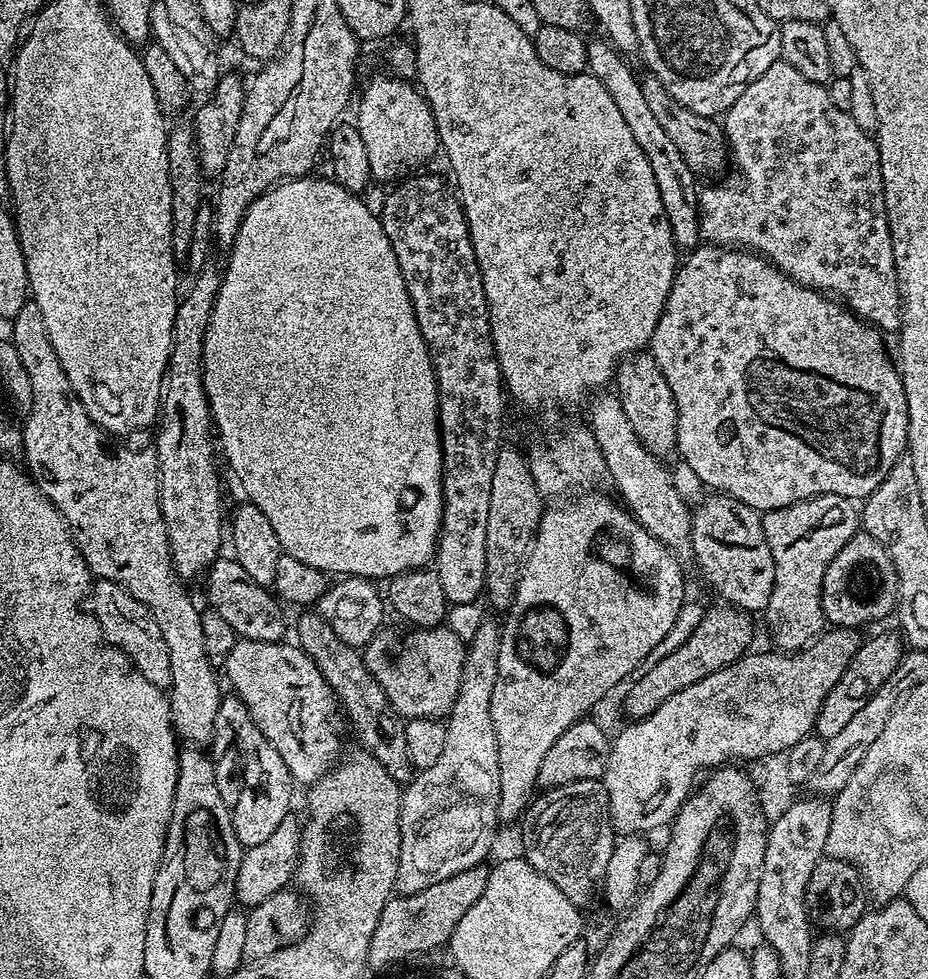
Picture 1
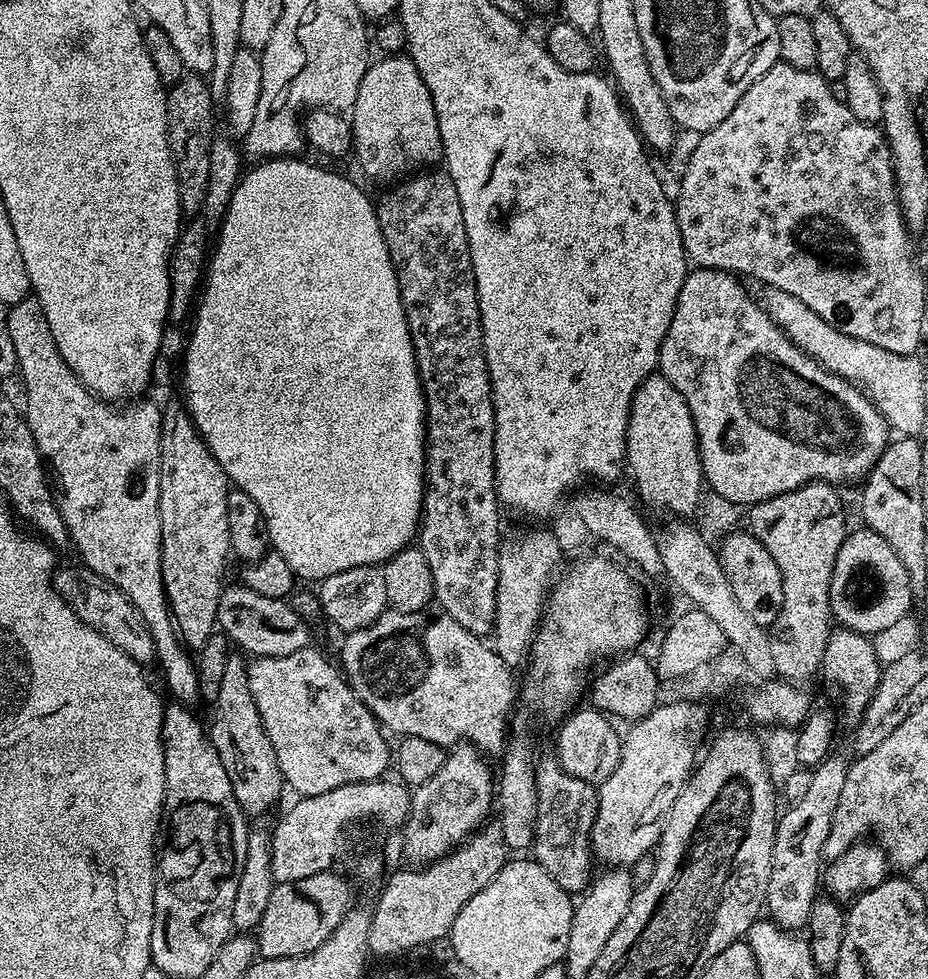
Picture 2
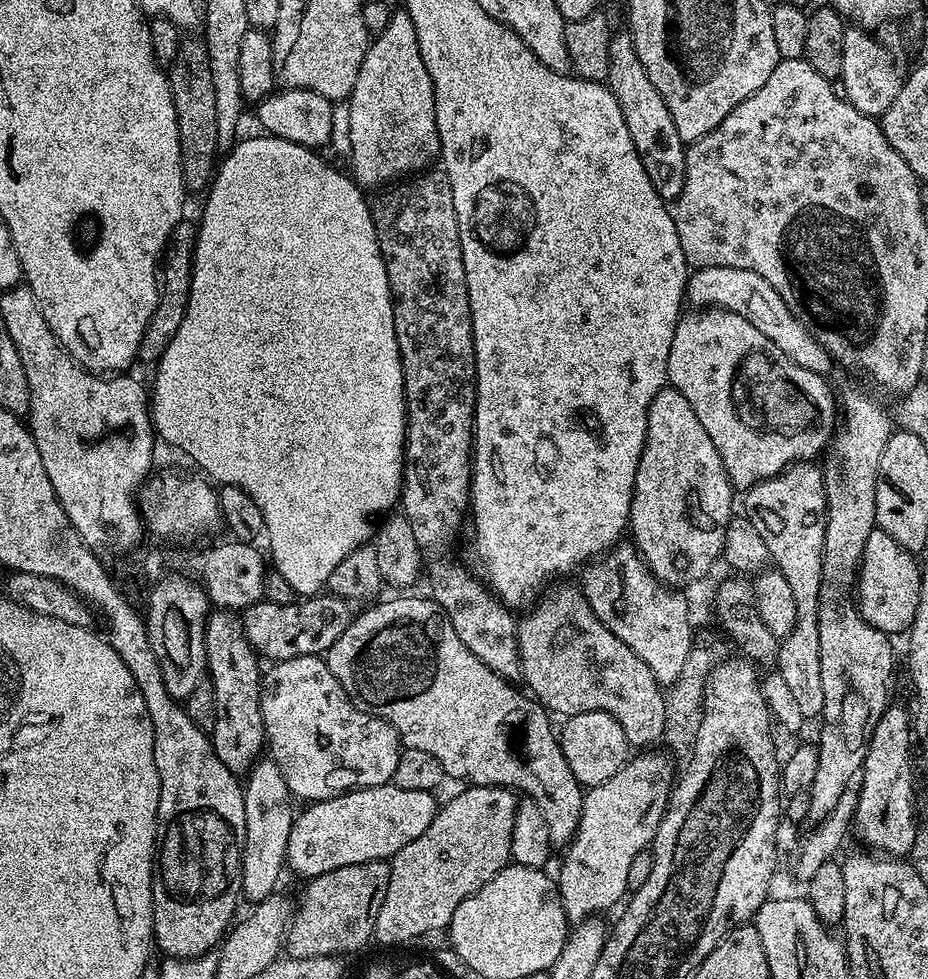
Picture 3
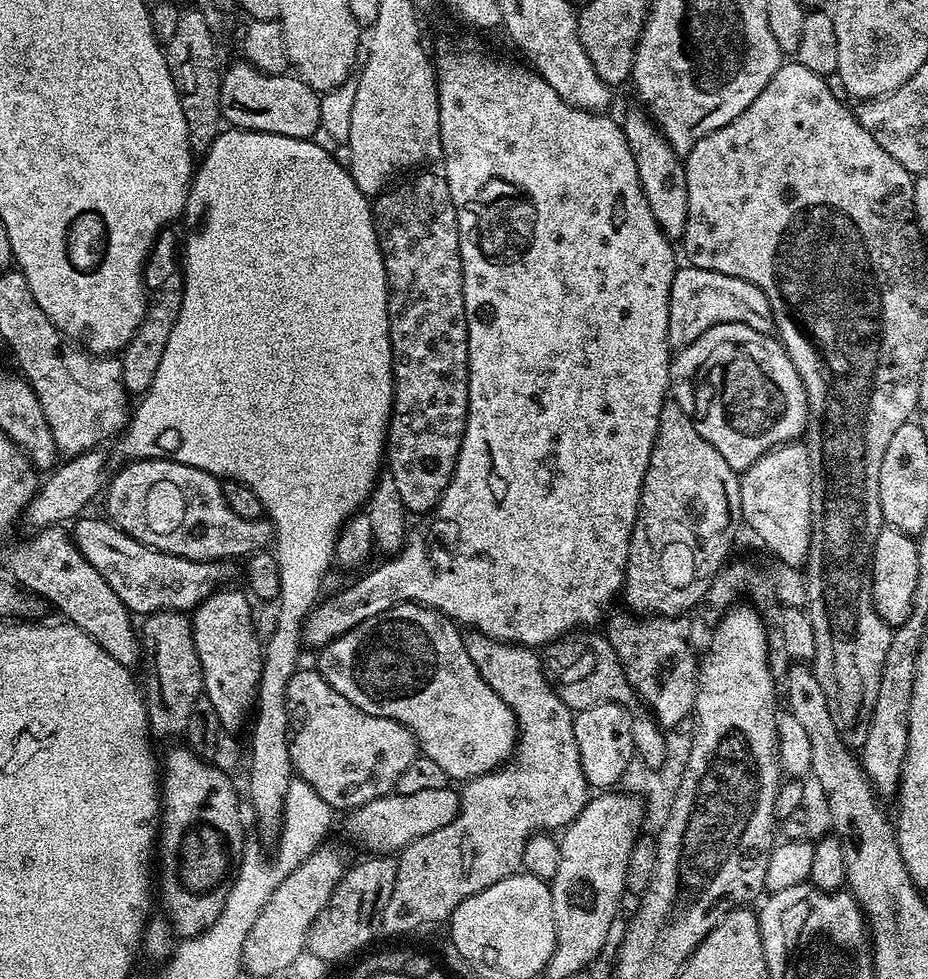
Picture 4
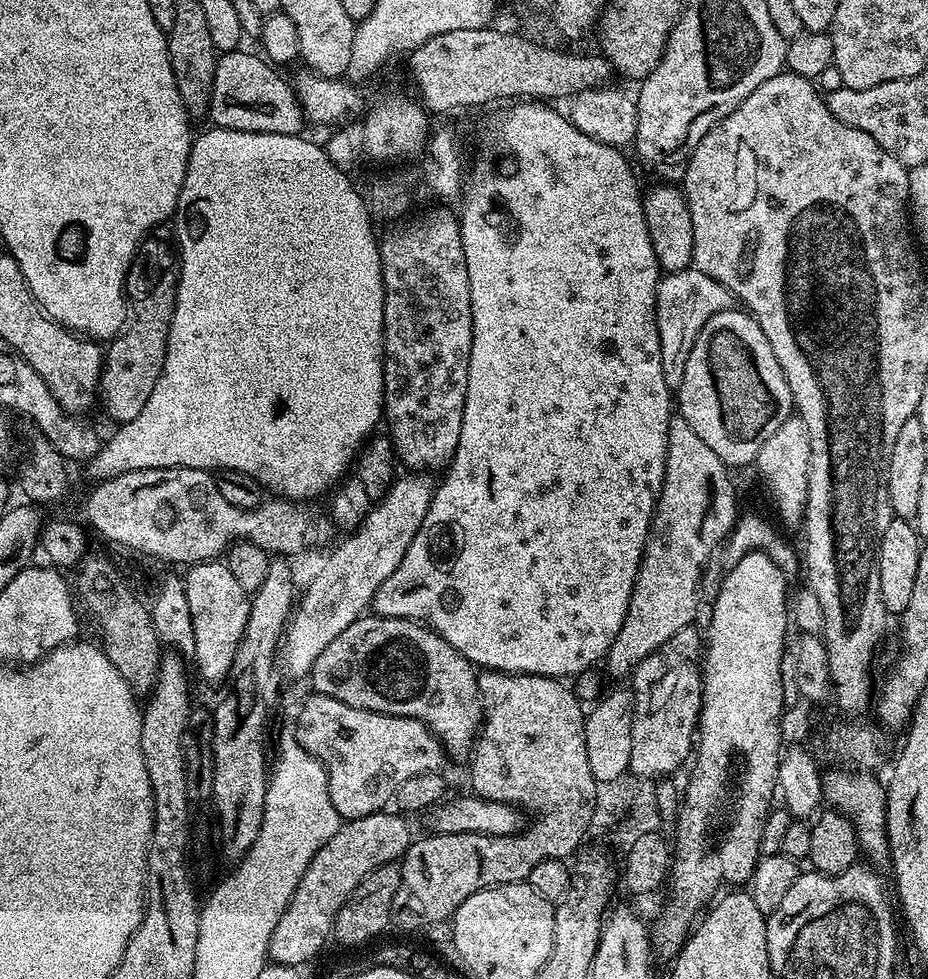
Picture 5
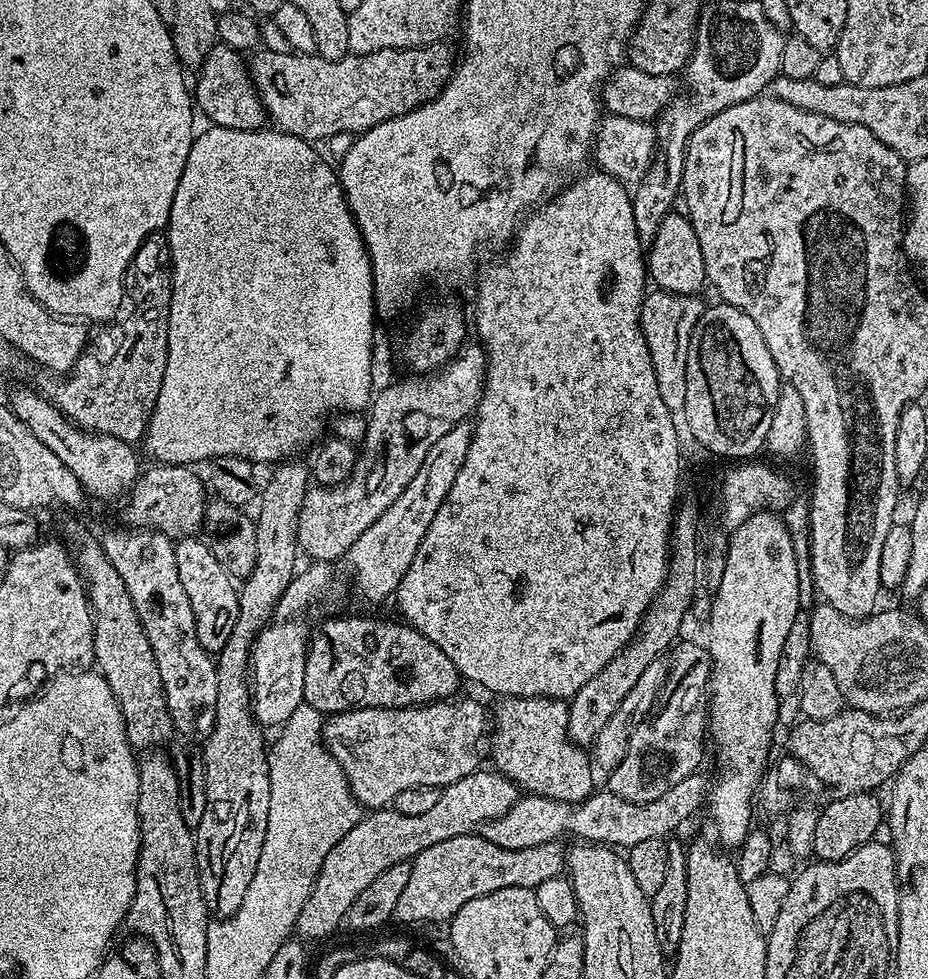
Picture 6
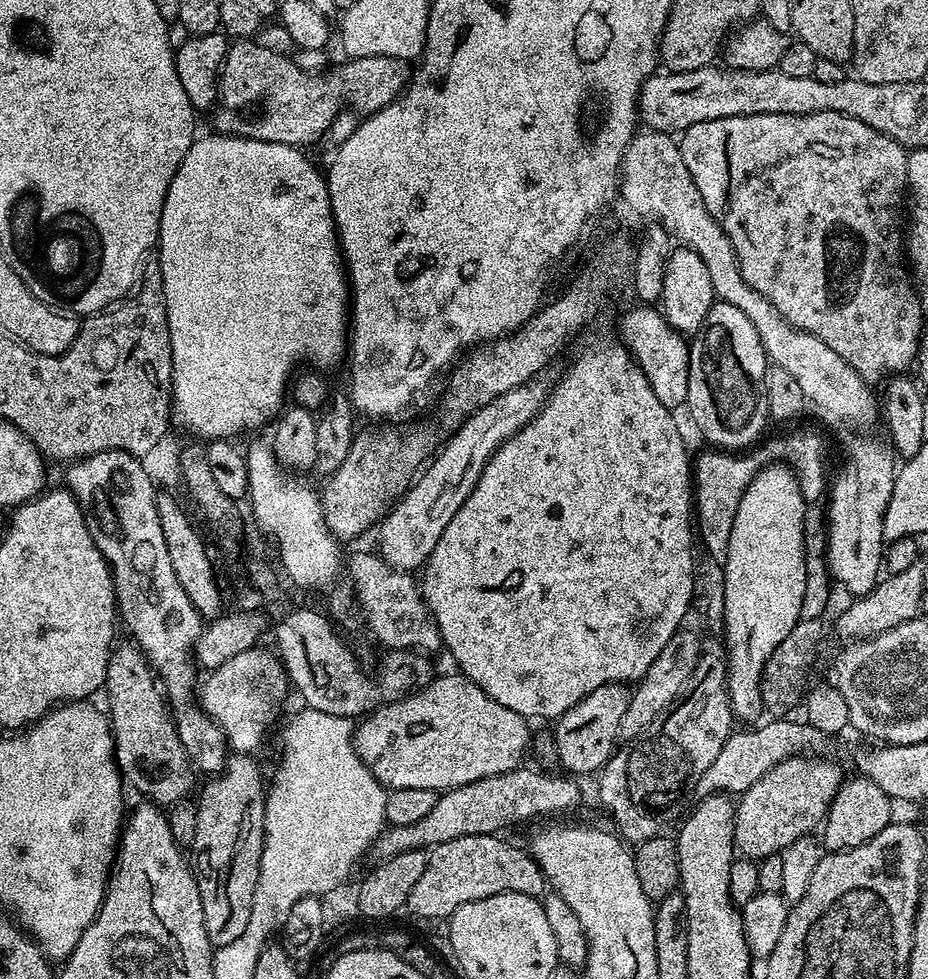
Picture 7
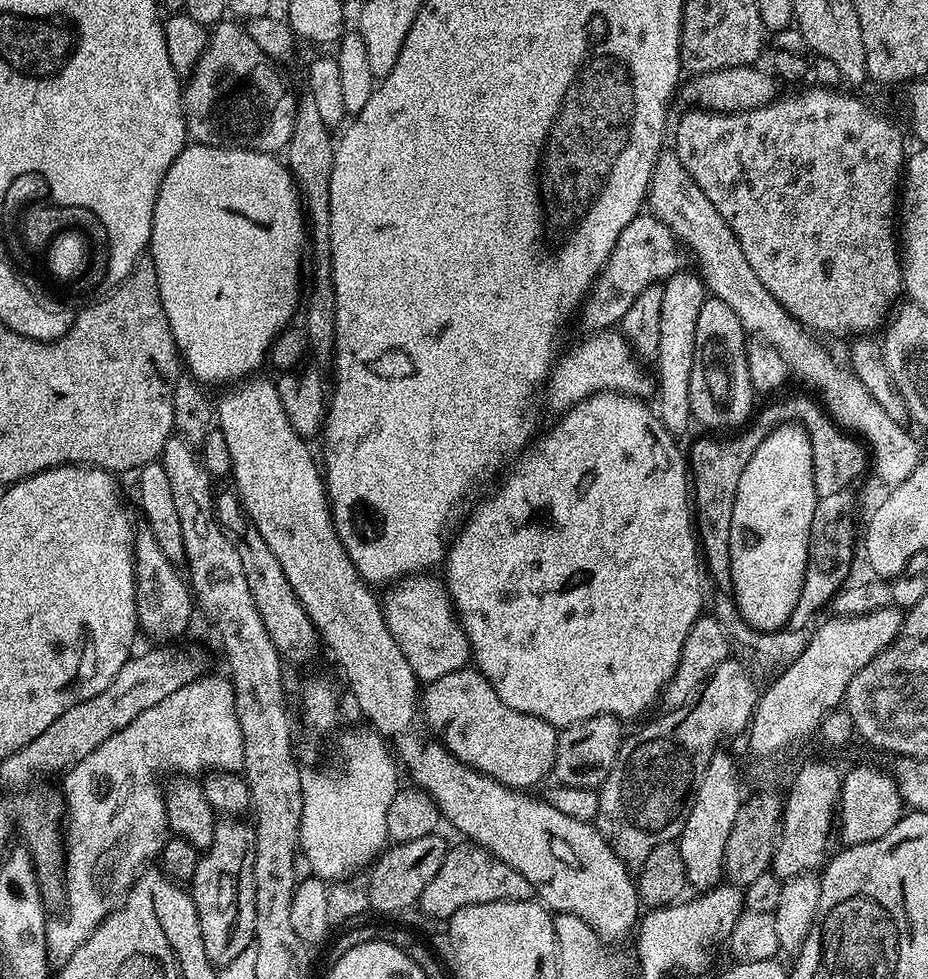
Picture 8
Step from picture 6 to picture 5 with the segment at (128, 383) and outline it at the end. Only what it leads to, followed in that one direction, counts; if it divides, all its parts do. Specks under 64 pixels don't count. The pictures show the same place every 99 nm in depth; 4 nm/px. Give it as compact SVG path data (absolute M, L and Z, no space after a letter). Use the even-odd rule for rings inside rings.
M149 234L140 241L140 247L136 249L136 257L128 267L128 279L126 281L126 296L130 301L130 308L136 311L136 321L129 323L107 345L104 352L104 368L100 371L100 386L98 389L99 407L104 407L104 412L110 419L116 420L117 425L130 422L142 411L142 406L150 398L154 390L154 382L162 374L162 366L166 358L166 346L170 334L170 322L176 305L176 283L180 281L180 266L178 263L178 252L173 241L164 236Z

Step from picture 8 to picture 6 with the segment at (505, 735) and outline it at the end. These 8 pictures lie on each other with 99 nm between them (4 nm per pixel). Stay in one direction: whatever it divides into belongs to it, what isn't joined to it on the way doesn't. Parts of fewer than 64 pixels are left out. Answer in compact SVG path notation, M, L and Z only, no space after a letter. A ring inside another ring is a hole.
M437 700L435 704L420 704L416 708L351 708L348 712L338 712L329 715L322 724L322 735L324 738L324 747L328 753L338 762L348 779L348 785L352 791L352 797L360 803L361 809L379 810L387 808L392 803L392 799L402 790L410 790L410 786L434 786L435 788L445 788L447 784L458 782L458 778L466 778L466 774L477 771L480 764L480 743L485 743L486 733L490 728L490 716L476 700L460 700L449 702L448 700Z

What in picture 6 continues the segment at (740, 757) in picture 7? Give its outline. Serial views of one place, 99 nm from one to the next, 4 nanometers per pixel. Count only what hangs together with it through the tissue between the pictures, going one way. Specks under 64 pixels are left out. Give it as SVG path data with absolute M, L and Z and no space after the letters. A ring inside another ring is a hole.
M700 770L693 772L679 782L678 788L659 793L645 804L623 800L615 792L607 790L593 791L577 804L567 804L553 796L524 794L514 802L514 806L510 806L510 810L506 810L506 814L480 825L478 832L486 842L494 842L494 846L502 846L502 850L528 850L530 846L559 841L560 835L576 835L575 839L580 842L627 850L638 842L646 842L646 838L671 837L675 828L682 827L699 808L701 811L705 807L710 780L702 773Z

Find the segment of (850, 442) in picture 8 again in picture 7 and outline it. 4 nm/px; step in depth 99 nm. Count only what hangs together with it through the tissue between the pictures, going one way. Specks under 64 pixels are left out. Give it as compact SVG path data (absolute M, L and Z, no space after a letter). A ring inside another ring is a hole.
M788 432L785 436L776 436L773 440L765 439L759 446L743 454L726 450L708 450L695 459L693 473L693 503L698 527L698 536L702 538L705 553L713 560L723 563L729 552L730 529L738 512L742 494L749 488L750 482L760 471L777 458L790 465L799 478L799 489L805 503L819 503L828 488L826 474L826 456L824 440L816 432ZM765 443L765 444L764 444ZM764 444L764 445L763 445ZM761 447L761 448L760 448ZM753 451L753 452L752 452Z

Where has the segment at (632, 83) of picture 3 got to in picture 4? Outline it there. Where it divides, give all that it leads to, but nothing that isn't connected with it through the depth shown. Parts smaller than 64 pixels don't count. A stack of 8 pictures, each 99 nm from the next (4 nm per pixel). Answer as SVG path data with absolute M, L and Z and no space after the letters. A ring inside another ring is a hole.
M635 106L622 119L626 142L634 154L634 166L638 166L638 178L642 182L642 194L650 206L650 214L658 226L676 242L684 235L686 214L688 213L688 195L686 194L686 170L684 160L670 146L667 138L660 133L656 121L643 107Z

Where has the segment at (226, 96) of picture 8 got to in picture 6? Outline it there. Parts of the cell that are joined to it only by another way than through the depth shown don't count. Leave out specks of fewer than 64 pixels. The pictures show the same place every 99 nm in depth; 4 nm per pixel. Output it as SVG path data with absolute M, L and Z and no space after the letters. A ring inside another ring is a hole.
M448 42L423 44L417 48L383 48L361 56L349 54L341 60L327 60L315 54L294 51L290 54L274 54L260 50L256 54L256 61L250 64L250 75L271 123L273 120L276 123L273 125L279 131L309 142L324 142L339 132L359 134L390 118L398 118L419 104L430 102L446 86L454 67L454 56L452 60L452 48Z

